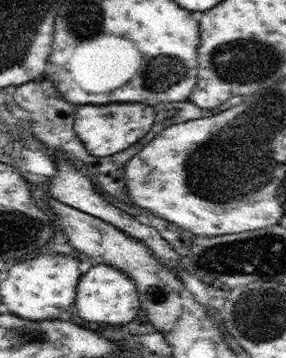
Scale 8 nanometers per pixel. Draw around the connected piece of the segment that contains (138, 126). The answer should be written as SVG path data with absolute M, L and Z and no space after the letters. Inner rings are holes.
M86 104L76 109L74 130L82 144L91 156L110 156L116 154L132 144L136 144L154 124L155 110L152 110L148 104L104 104L104 106L94 106L94 104Z

